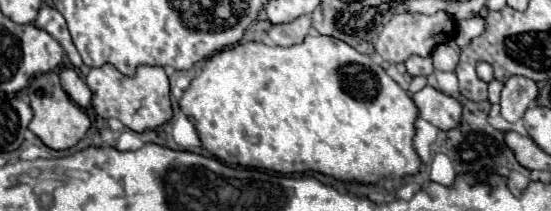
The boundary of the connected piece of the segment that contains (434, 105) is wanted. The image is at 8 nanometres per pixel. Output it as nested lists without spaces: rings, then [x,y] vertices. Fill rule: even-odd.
[[[425,86],[421,92],[413,94],[413,100],[419,108],[419,116],[439,130],[457,128],[459,120],[463,118],[463,106],[459,104],[459,100],[443,94],[437,88]]]

